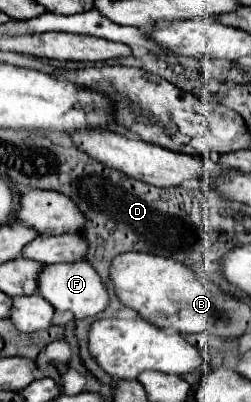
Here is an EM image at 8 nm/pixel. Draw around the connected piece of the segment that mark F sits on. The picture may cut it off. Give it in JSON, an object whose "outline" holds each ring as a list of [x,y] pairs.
{"outline":[[[78,261],[78,263],[56,263],[56,265],[46,265],[44,271],[40,273],[40,283],[38,291],[46,301],[54,305],[56,311],[64,313],[70,311],[76,319],[86,319],[86,317],[96,317],[100,311],[104,311],[110,305],[110,295],[106,285],[102,283],[100,275],[88,261]]]}

